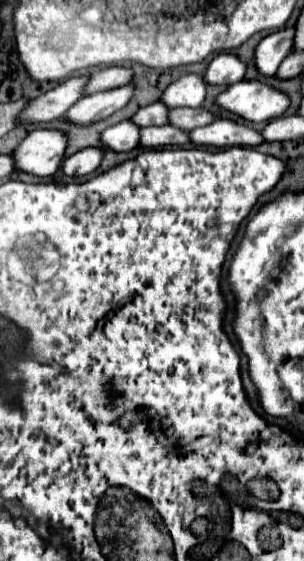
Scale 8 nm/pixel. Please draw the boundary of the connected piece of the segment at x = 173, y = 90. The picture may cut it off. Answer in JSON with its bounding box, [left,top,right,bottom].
[159,75,205,109]

